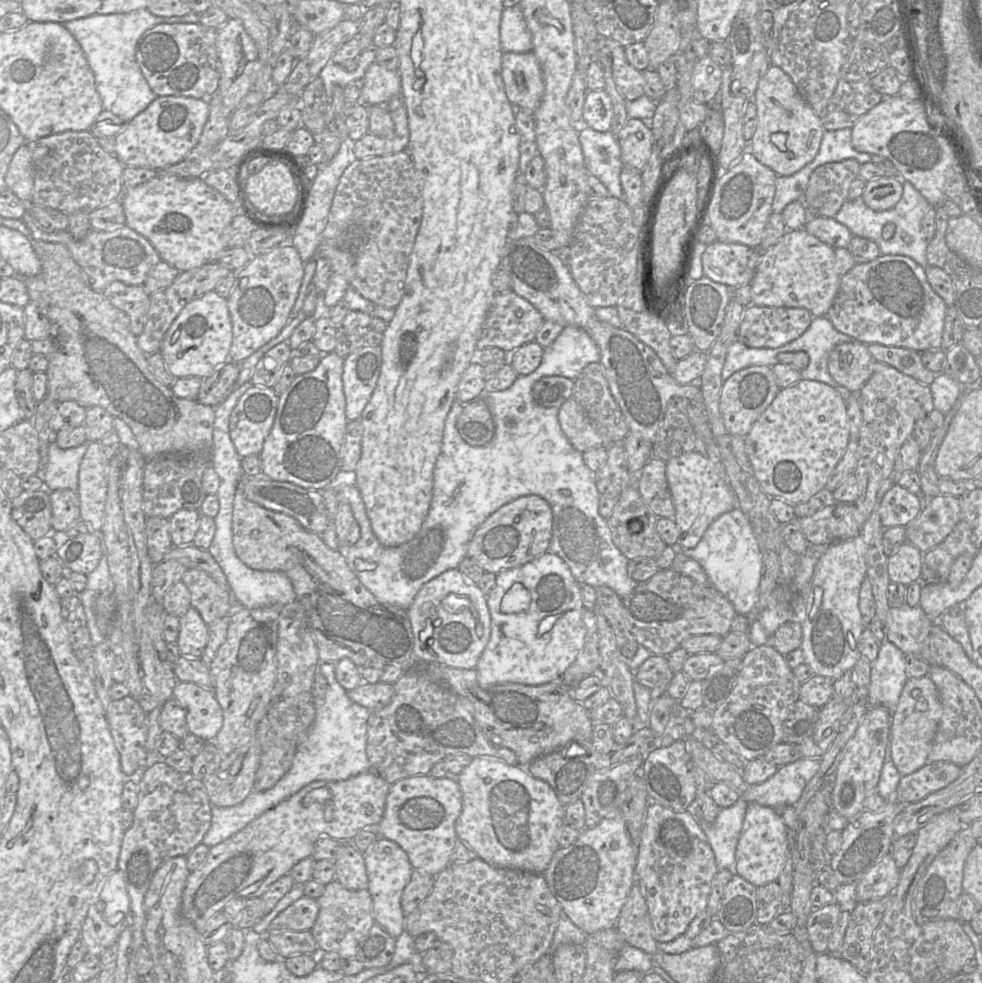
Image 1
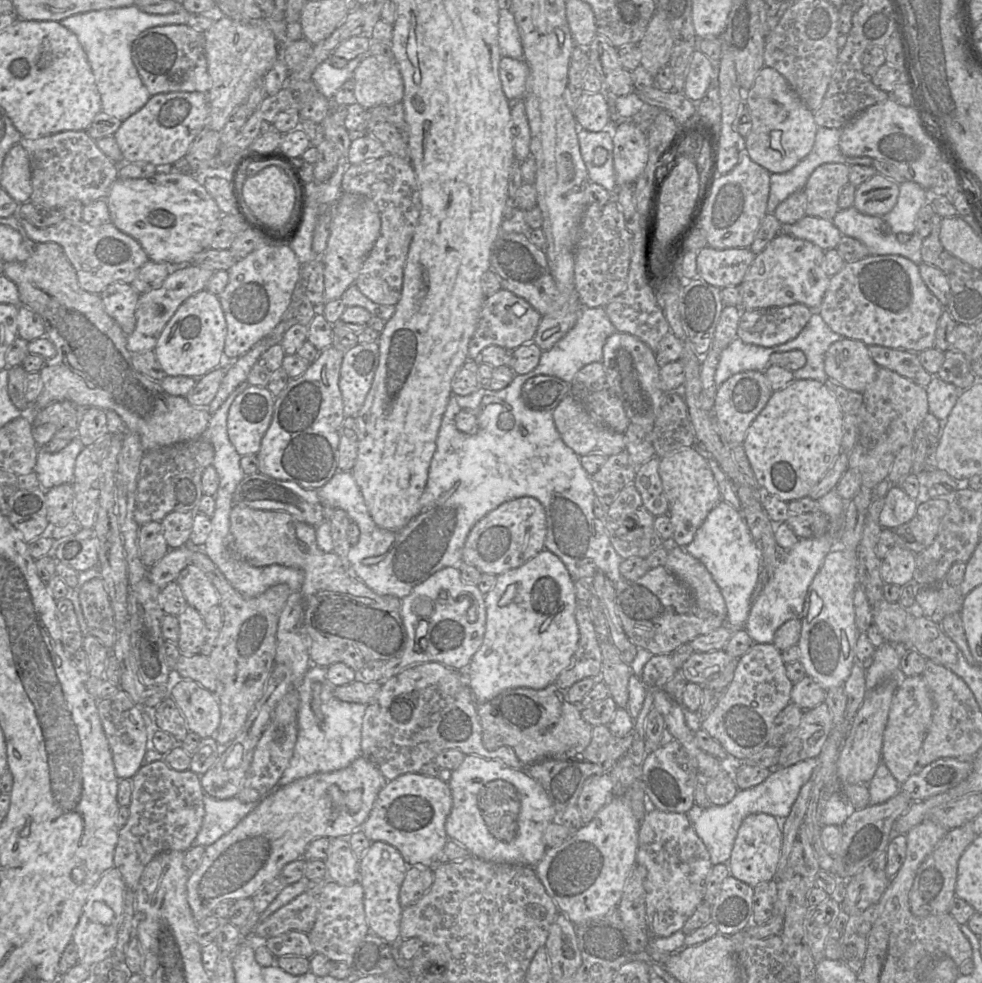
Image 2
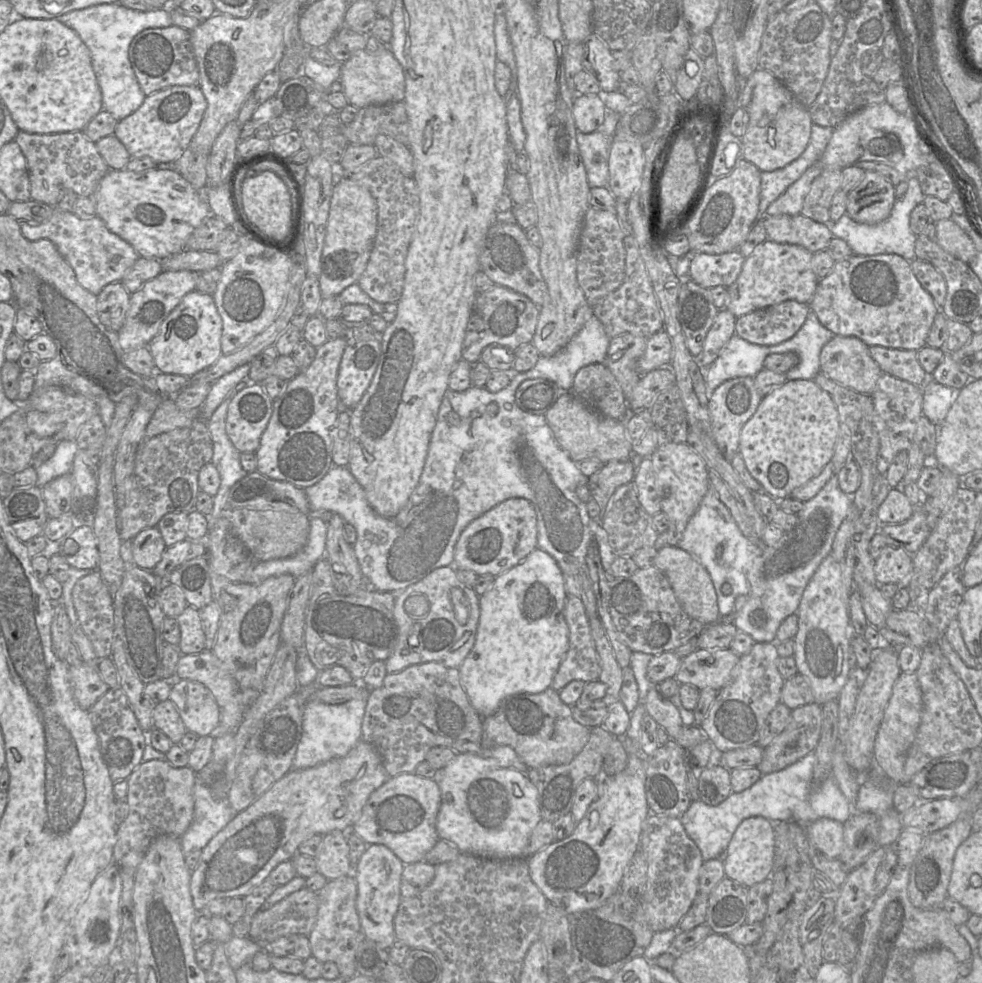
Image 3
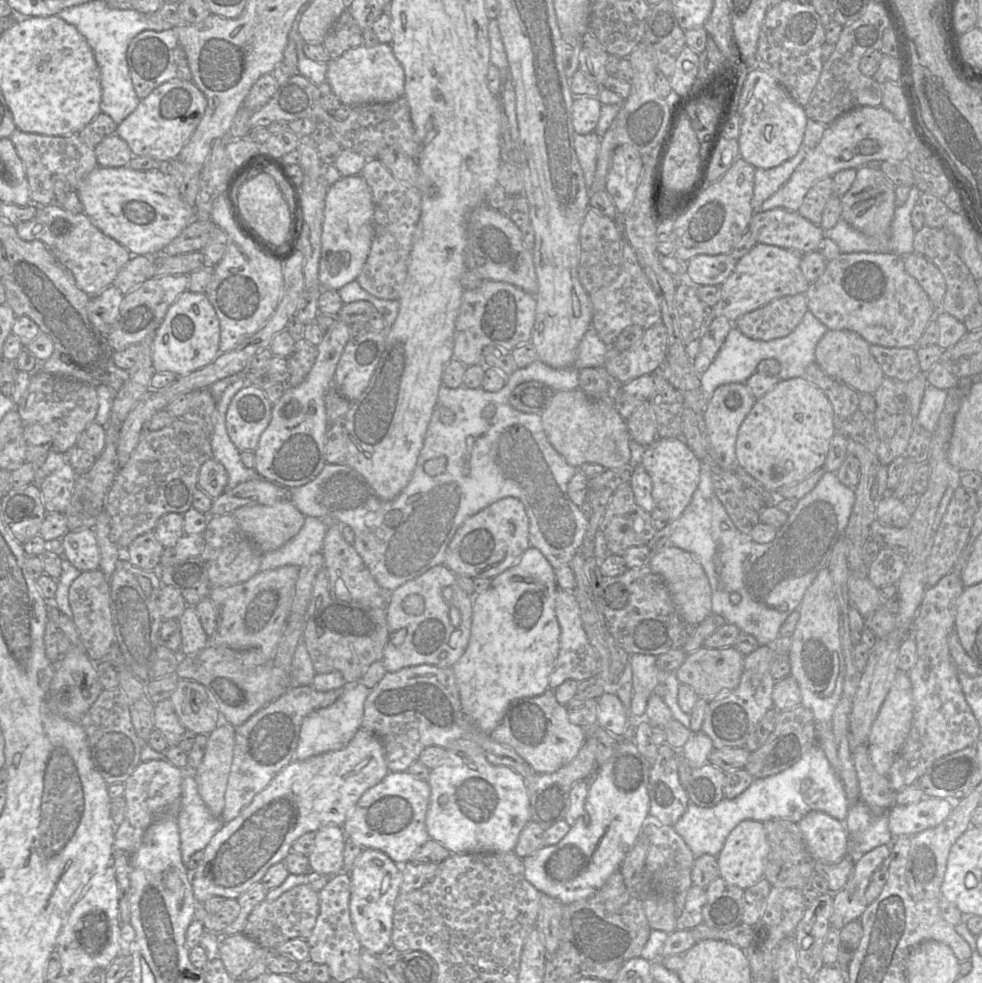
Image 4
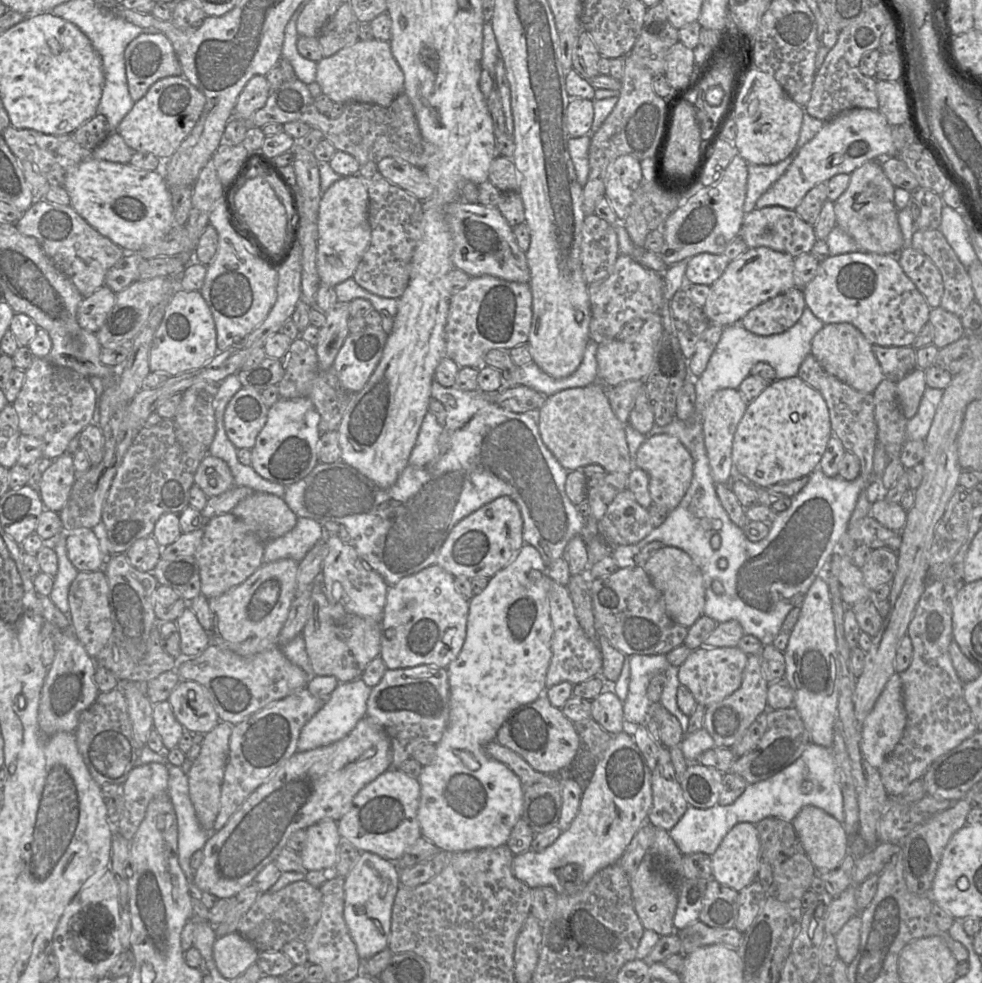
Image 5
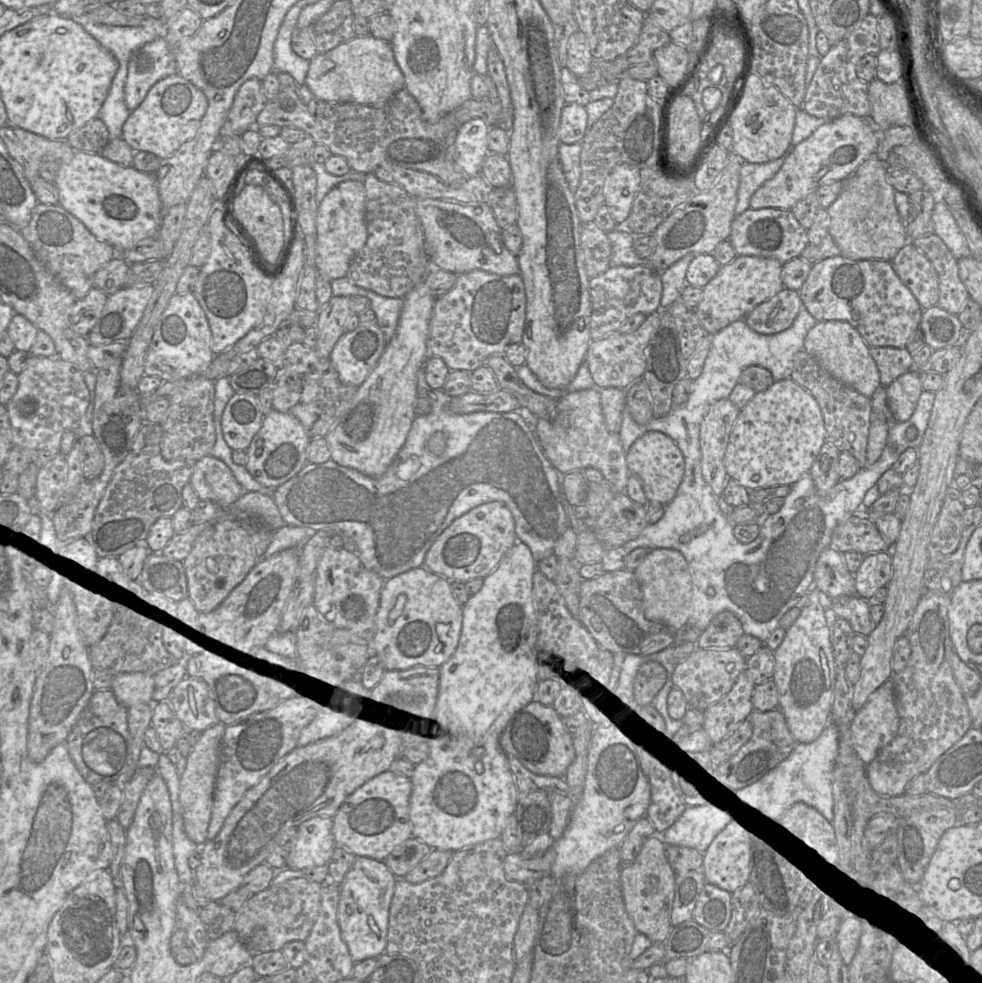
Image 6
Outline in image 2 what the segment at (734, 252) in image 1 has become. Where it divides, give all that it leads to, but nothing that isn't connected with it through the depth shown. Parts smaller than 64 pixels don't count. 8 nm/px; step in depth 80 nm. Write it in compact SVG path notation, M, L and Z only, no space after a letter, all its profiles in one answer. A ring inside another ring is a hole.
M703 247L698 251L696 258L698 277L719 288L738 286L755 256L756 254L747 247Z

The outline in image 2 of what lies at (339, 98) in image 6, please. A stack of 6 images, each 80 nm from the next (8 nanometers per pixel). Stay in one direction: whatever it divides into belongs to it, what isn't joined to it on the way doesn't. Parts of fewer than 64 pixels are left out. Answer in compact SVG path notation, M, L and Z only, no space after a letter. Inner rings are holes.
M365 55L352 79L356 102L366 110L402 102L404 83L394 56Z

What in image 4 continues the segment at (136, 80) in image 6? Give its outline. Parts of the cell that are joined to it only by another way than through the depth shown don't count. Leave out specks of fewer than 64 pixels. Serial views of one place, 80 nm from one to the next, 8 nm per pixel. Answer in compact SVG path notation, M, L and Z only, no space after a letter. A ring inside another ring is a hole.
M173 28L160 32L145 30L139 33L131 40L126 58L134 90L141 100L165 82L174 79L192 80L186 54Z

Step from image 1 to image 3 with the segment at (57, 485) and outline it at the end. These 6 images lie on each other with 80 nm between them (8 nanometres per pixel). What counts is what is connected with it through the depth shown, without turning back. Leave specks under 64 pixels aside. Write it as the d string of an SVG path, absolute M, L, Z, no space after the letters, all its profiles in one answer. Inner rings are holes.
M61 440L56 444L52 457L36 466L37 485L43 487L56 477L72 470L73 461L79 447L76 440Z

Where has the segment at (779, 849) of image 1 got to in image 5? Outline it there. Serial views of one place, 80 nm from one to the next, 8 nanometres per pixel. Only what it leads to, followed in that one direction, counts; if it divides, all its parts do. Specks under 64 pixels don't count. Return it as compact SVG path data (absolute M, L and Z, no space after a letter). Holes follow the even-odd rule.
M740 822L710 855L712 878L739 892L757 879L760 840L755 824Z

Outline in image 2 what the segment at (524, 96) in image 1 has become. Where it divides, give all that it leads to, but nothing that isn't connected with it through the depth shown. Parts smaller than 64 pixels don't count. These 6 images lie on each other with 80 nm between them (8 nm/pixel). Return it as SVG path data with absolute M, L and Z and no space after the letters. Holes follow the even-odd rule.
M501 58L499 63L499 77L502 90L508 100L523 99L528 74L529 68L523 59Z

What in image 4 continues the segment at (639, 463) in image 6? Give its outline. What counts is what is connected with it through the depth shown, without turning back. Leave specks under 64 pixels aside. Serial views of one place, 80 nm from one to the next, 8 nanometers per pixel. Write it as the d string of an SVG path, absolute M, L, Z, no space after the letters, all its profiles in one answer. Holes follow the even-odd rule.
M658 438L645 448L641 458L641 465L646 469L652 480L652 497L656 508L668 514L669 521L677 520L691 502L692 496L700 480L701 461L689 448L682 438Z

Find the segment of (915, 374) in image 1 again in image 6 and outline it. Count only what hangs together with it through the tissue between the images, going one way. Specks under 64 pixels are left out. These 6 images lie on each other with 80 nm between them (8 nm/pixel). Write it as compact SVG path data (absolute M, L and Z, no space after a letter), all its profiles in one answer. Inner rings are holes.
M870 347L870 353L880 373L880 382L888 386L899 376L913 368L912 354L904 348Z

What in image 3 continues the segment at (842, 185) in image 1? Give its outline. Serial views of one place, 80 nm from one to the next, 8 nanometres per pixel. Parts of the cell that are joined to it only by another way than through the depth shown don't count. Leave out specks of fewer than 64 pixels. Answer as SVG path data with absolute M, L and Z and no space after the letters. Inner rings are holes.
M825 169L812 181L800 214L822 224L830 221L831 201L841 188L841 170Z

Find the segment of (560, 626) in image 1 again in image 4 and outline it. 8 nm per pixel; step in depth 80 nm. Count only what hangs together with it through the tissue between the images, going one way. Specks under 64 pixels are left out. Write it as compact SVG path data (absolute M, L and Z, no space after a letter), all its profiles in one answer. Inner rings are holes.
M530 546L512 566L492 578L484 592L473 597L470 639L465 652L452 669L464 714L488 735L500 724L513 700L540 696L549 689L561 634L555 613L558 588L554 567L538 548Z

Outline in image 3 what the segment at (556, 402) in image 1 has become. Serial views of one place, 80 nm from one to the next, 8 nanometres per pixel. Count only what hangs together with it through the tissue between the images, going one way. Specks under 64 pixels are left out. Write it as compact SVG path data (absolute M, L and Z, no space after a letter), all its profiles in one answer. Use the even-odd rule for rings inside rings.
M548 379L525 380L516 390L515 402L527 413L545 415L564 392L567 391Z

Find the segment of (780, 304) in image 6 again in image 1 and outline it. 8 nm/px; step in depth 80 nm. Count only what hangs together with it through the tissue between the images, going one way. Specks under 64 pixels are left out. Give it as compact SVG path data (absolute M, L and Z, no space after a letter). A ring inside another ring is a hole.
M745 307L737 339L748 347L778 348L800 337L813 315L805 308Z

